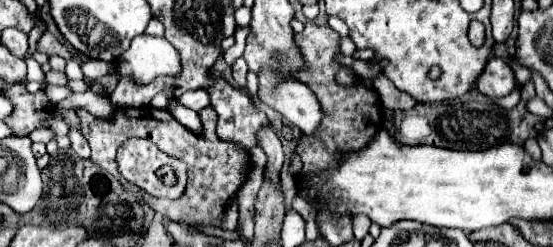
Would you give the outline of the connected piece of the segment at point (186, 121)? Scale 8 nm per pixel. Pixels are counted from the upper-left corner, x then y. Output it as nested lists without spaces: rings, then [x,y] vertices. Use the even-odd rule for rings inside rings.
[[[175,100],[169,102],[169,112],[173,114],[175,120],[179,120],[187,130],[191,130],[193,134],[203,134],[203,126],[201,126],[201,118],[197,112],[181,106],[181,104],[175,104]]]

